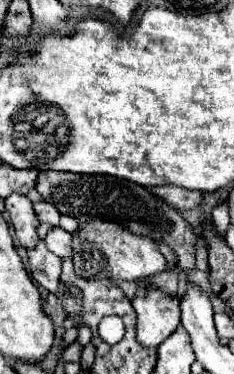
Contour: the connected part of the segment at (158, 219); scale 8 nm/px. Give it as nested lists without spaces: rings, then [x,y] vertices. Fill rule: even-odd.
[[[41,170],[35,182],[35,190],[53,204],[61,214],[73,216],[79,224],[93,222],[93,220],[107,220],[127,226],[133,234],[149,236],[157,244],[165,244],[175,250],[179,258],[179,268],[191,270],[195,268],[195,242],[197,236],[191,226],[173,210],[167,202],[151,194],[147,188],[133,184],[129,180],[121,180],[115,176],[103,174],[73,174],[73,172],[55,172],[55,170]]]

